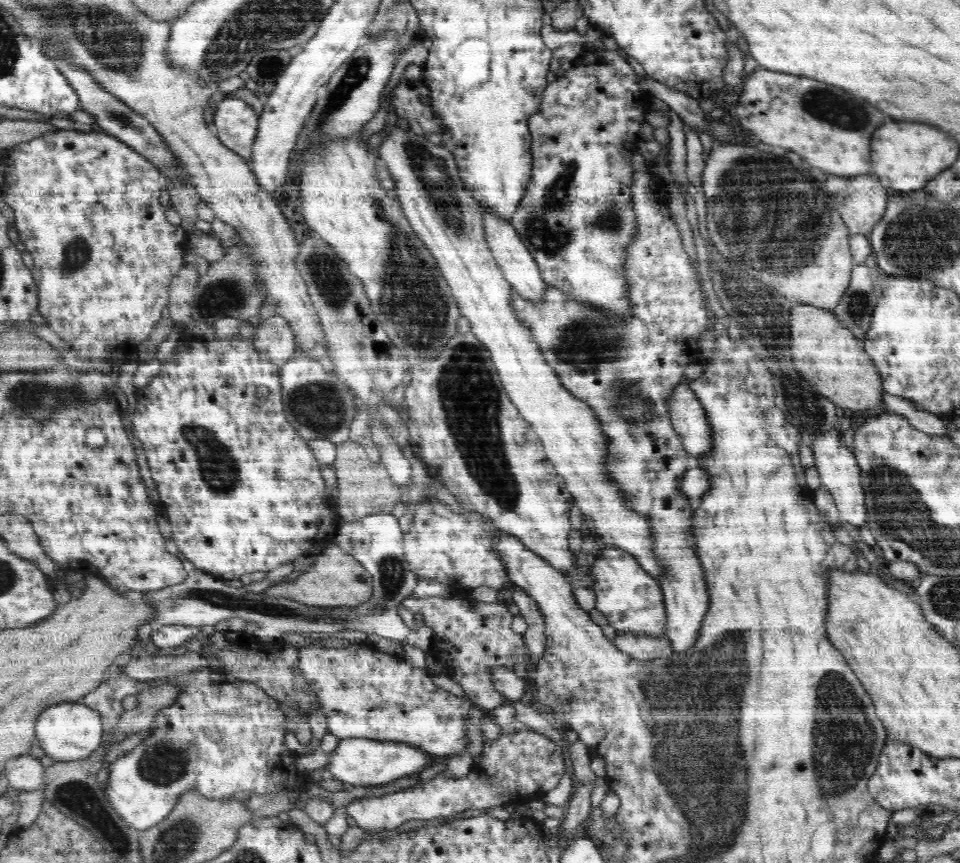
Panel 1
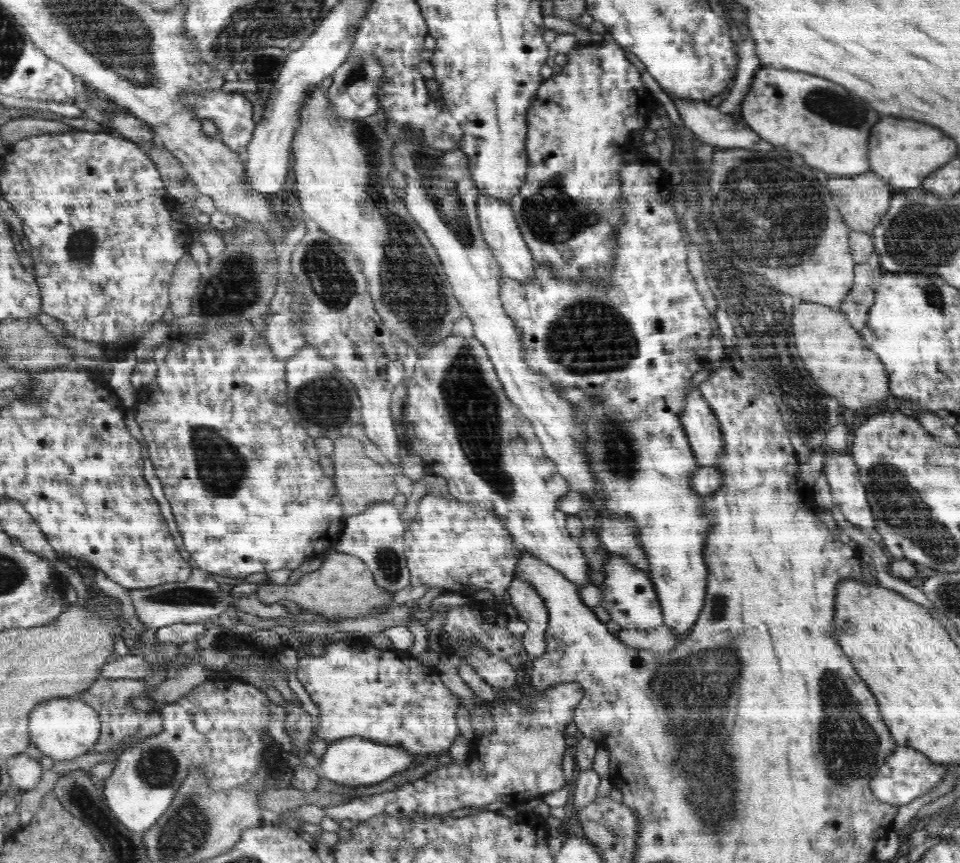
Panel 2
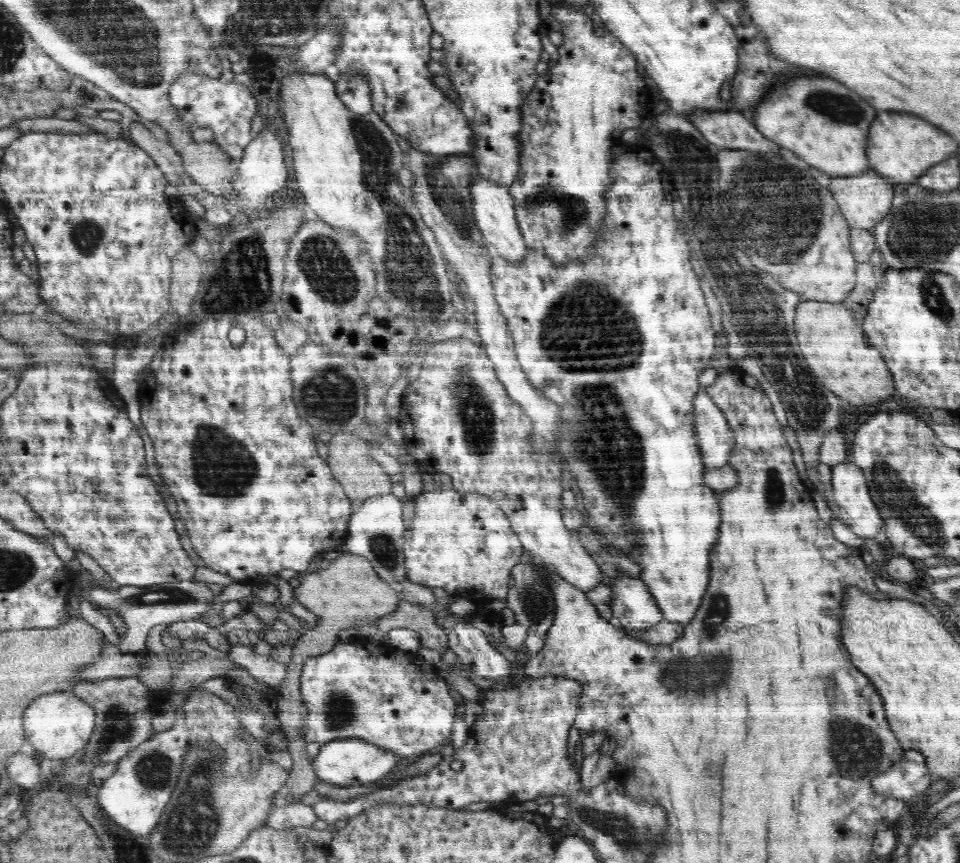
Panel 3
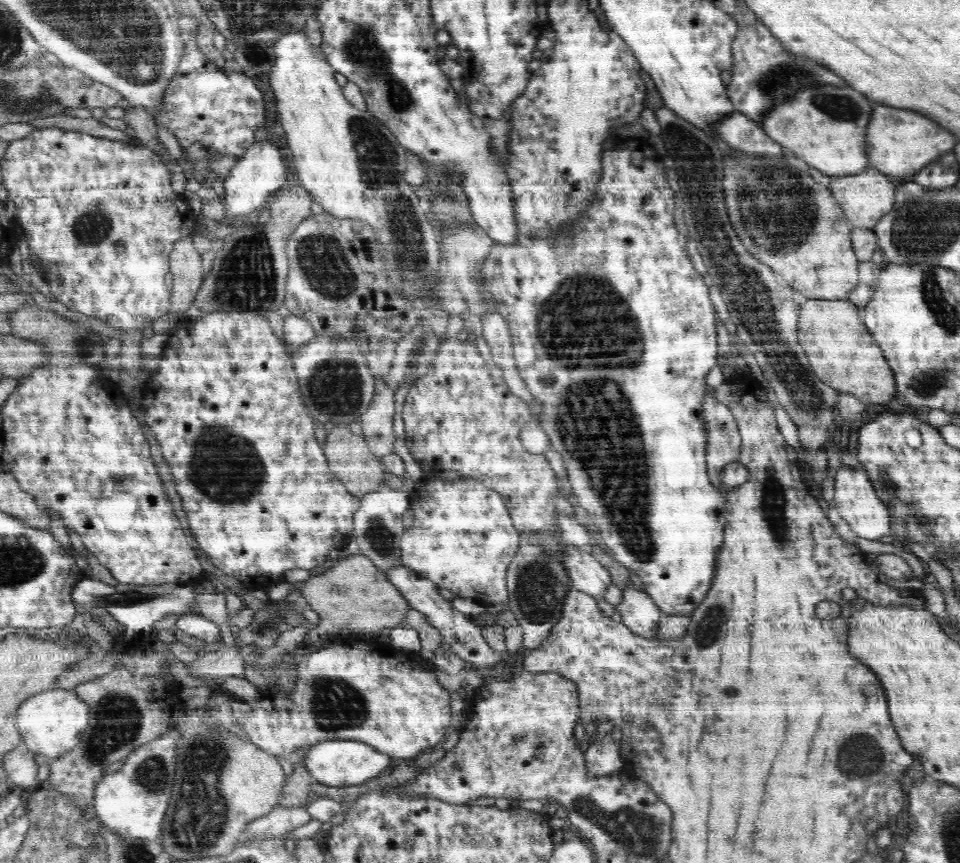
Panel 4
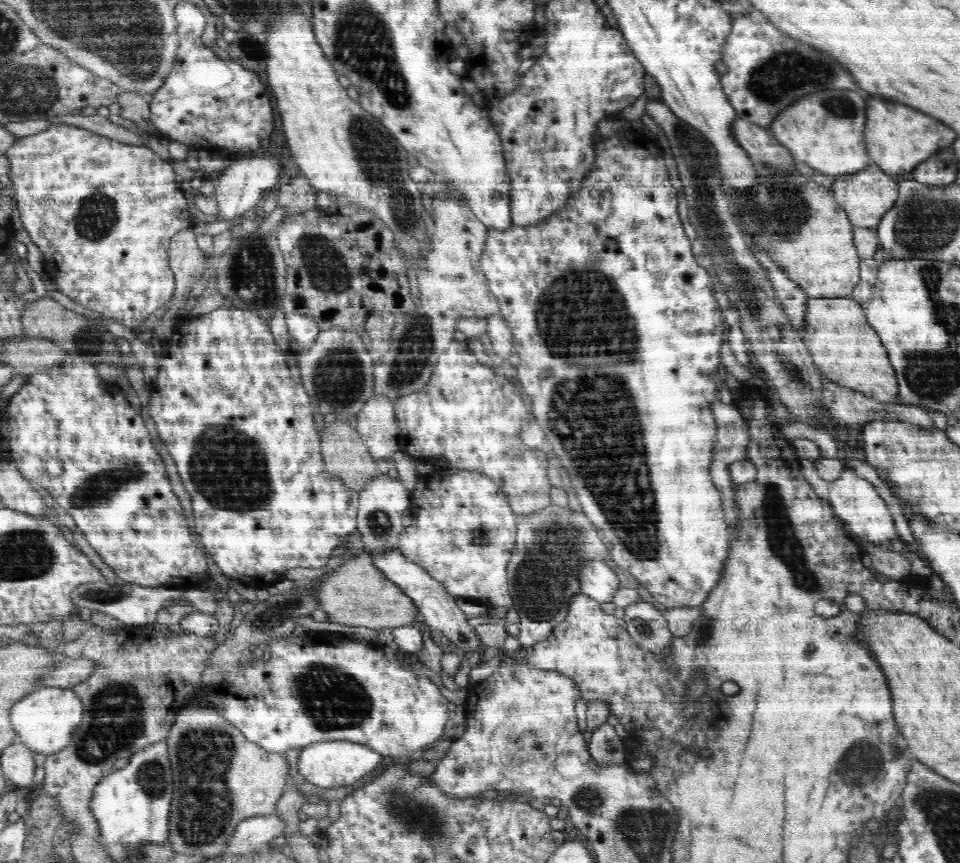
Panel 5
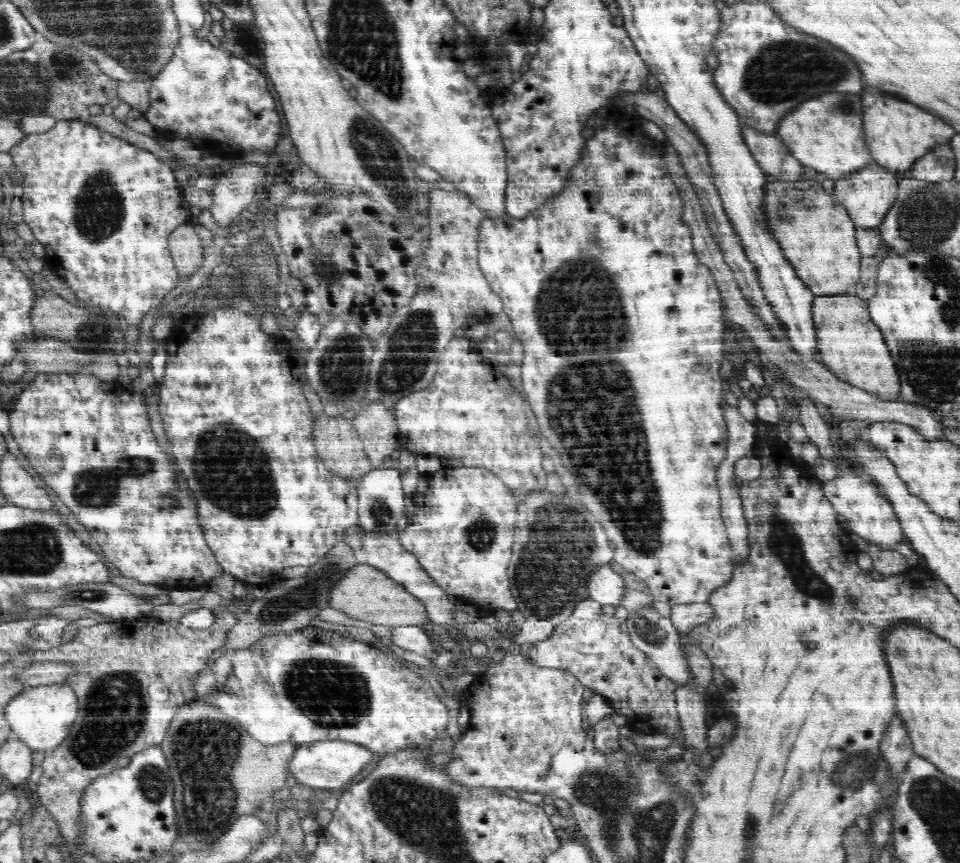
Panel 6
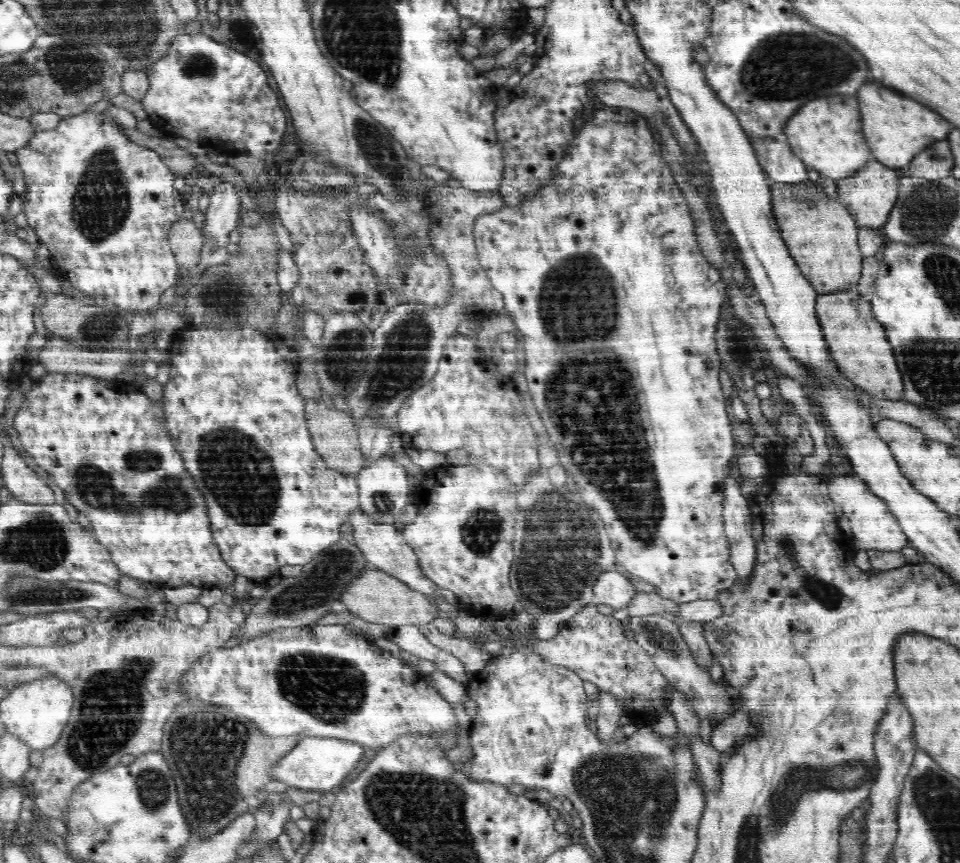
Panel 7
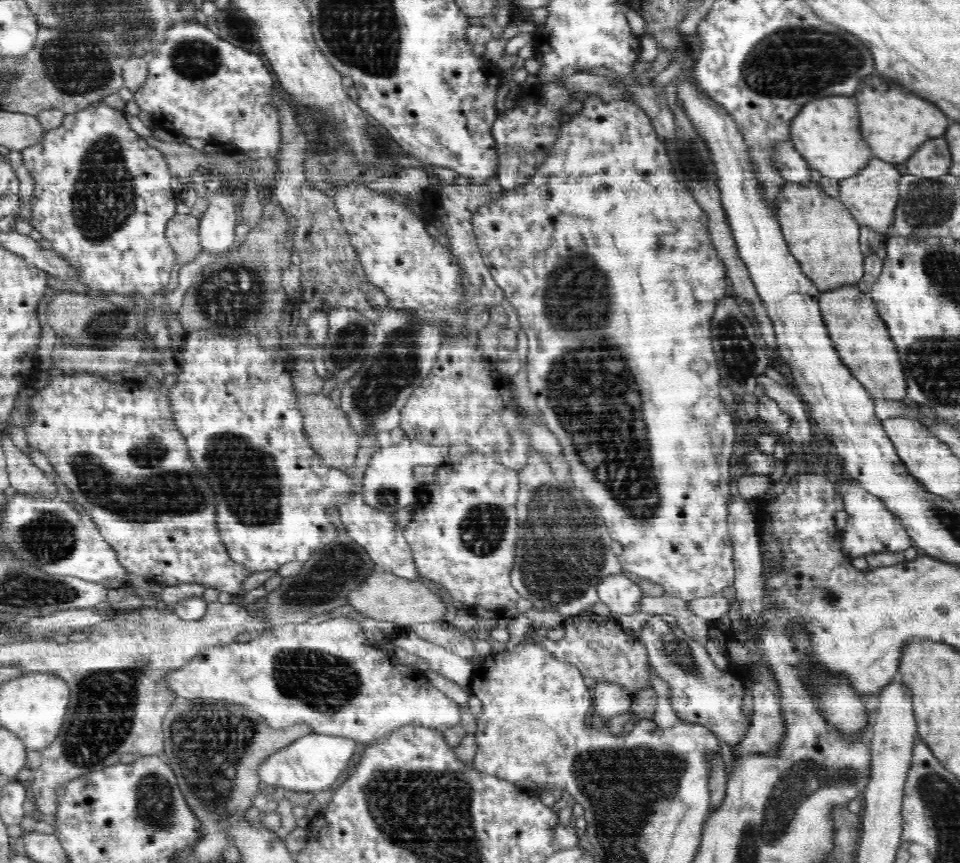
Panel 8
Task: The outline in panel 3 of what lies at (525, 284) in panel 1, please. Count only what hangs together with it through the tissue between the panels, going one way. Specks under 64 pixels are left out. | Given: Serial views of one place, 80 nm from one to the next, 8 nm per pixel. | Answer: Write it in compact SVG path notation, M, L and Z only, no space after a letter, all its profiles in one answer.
M476 174L474 178L473 186L470 188L470 196L472 197L476 226L480 229L484 240L500 258L512 264L522 262L524 256L526 256L527 244L515 217L515 204L512 195L506 187L490 183L479 174Z

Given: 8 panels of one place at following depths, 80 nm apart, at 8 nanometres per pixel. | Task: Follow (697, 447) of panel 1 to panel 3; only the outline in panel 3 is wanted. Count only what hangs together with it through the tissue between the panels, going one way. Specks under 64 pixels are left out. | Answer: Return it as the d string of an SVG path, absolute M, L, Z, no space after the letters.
M704 390L696 394L692 400L692 407L692 419L696 425L695 437L705 468L715 469L728 465L730 456L736 448L736 441L722 410L716 407Z

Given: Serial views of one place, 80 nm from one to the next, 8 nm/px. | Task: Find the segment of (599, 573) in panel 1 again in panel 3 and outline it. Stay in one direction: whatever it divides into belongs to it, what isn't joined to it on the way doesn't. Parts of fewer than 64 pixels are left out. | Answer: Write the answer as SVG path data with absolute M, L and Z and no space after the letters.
M620 571L608 585L611 599L606 603L622 628L644 631L663 619L658 603L640 577L632 578Z

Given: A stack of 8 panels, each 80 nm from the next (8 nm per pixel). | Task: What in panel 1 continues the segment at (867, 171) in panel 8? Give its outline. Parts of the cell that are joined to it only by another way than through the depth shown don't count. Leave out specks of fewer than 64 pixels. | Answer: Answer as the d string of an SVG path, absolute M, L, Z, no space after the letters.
M873 174L854 177L830 176L826 180L825 190L851 234L868 234L884 216L891 196L891 191Z

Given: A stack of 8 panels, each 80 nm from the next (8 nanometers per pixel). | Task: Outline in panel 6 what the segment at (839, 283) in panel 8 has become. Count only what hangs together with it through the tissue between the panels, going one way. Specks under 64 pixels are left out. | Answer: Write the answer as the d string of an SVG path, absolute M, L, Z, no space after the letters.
M804 168L804 176L800 176L800 180L796 181L784 181L775 180L775 178L768 178L764 185L764 200L763 200L763 211L764 218L766 219L768 228L770 229L772 238L780 245L782 252L784 253L785 259L789 262L795 270L796 276L804 282L804 284L812 291L814 296L830 296L836 294L847 294L850 293L851 286L855 286L861 277L861 260L863 256L859 251L855 230L857 226L849 218L847 210L835 199L834 196L828 194L824 187L822 187L818 179L812 180L812 172L808 172L808 168Z

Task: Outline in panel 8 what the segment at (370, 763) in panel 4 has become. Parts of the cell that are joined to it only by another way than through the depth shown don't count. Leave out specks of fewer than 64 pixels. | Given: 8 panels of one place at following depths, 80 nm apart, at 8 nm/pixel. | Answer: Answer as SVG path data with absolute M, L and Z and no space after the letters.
M310 733L294 740L290 746L276 750L268 756L260 768L258 775L266 791L282 786L285 790L313 792L328 790L340 778L340 774L348 768L350 758L356 752L356 741L343 736L328 736Z

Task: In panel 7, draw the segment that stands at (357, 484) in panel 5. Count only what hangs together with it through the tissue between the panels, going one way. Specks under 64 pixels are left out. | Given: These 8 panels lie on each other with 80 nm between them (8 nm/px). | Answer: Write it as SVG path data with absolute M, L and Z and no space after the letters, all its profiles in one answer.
M306 400L305 414L309 433L315 446L315 452L323 458L328 468L336 469L336 472L356 474L365 467L365 459L361 454L359 436L354 419L350 414L328 408L324 400Z

